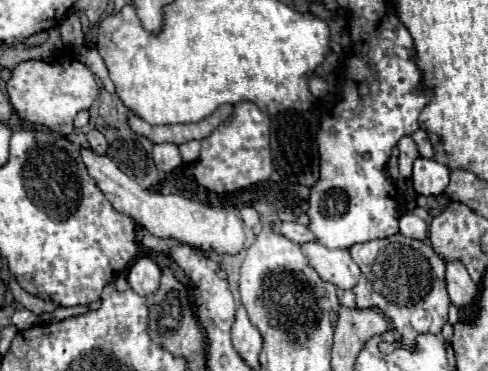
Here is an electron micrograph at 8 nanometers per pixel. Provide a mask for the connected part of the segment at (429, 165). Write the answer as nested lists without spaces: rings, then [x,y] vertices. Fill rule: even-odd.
[[[427,158],[415,160],[413,188],[417,194],[437,196],[437,194],[443,194],[447,184],[449,184],[449,170],[445,164],[439,164],[439,162],[427,160]]]

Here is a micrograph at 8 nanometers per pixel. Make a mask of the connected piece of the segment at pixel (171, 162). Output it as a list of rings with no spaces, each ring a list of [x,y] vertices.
[[[155,144],[153,160],[155,160],[155,166],[163,172],[171,172],[183,162],[179,148],[175,144]]]

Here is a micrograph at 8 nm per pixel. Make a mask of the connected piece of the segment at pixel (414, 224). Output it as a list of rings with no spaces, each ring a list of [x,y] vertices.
[[[405,214],[405,216],[401,216],[401,220],[399,220],[399,230],[401,230],[401,234],[407,236],[407,238],[425,240],[429,226],[427,226],[427,222],[421,220],[419,216],[415,216],[415,214]]]

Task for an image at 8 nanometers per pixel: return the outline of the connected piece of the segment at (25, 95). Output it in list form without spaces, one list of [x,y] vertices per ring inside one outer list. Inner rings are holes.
[[[65,50],[61,54],[61,58],[53,64],[47,62],[39,62],[39,60],[31,60],[31,62],[23,62],[13,70],[13,78],[7,82],[7,94],[11,98],[11,104],[15,108],[15,112],[25,120],[31,122],[35,126],[45,126],[49,130],[53,130],[55,134],[62,134],[67,136],[72,133],[72,125],[76,115],[82,111],[87,110],[97,98],[99,94],[99,84],[93,78],[93,72],[85,66],[79,64],[73,56],[71,50]]]

